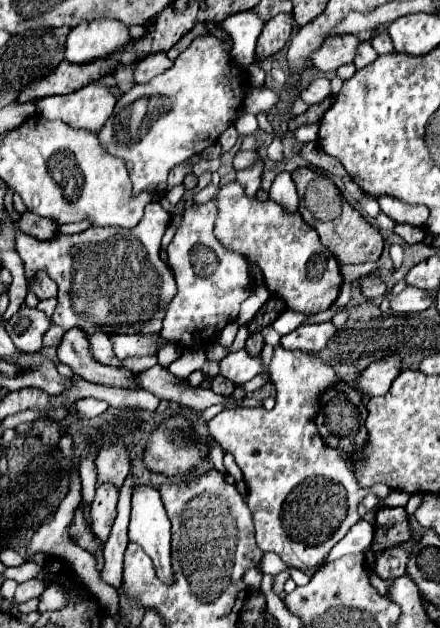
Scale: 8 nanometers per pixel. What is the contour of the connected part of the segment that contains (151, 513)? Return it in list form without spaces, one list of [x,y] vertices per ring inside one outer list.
[[[137,487],[133,491],[133,509],[131,509],[131,523],[129,523],[129,539],[143,547],[143,551],[153,559],[153,567],[157,577],[163,583],[175,583],[175,571],[171,567],[171,523],[167,519],[163,501],[159,491],[153,487]]]

